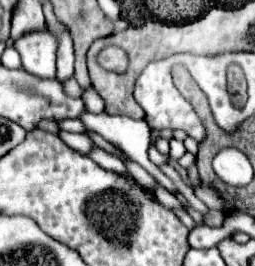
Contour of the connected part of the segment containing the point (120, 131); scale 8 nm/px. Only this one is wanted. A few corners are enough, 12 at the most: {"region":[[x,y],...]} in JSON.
{"region":[[85,112],[86,128],[122,148],[168,192],[174,182],[148,158],[144,120]]}

